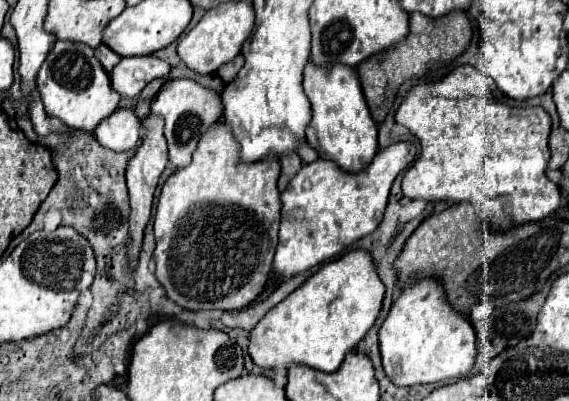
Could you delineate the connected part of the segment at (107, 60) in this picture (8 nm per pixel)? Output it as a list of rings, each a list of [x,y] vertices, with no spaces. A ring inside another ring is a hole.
[[[100,44],[100,46],[96,48],[96,58],[100,60],[100,64],[104,66],[106,72],[112,72],[112,68],[120,62],[120,56],[118,56],[116,52],[112,52],[106,44]]]

